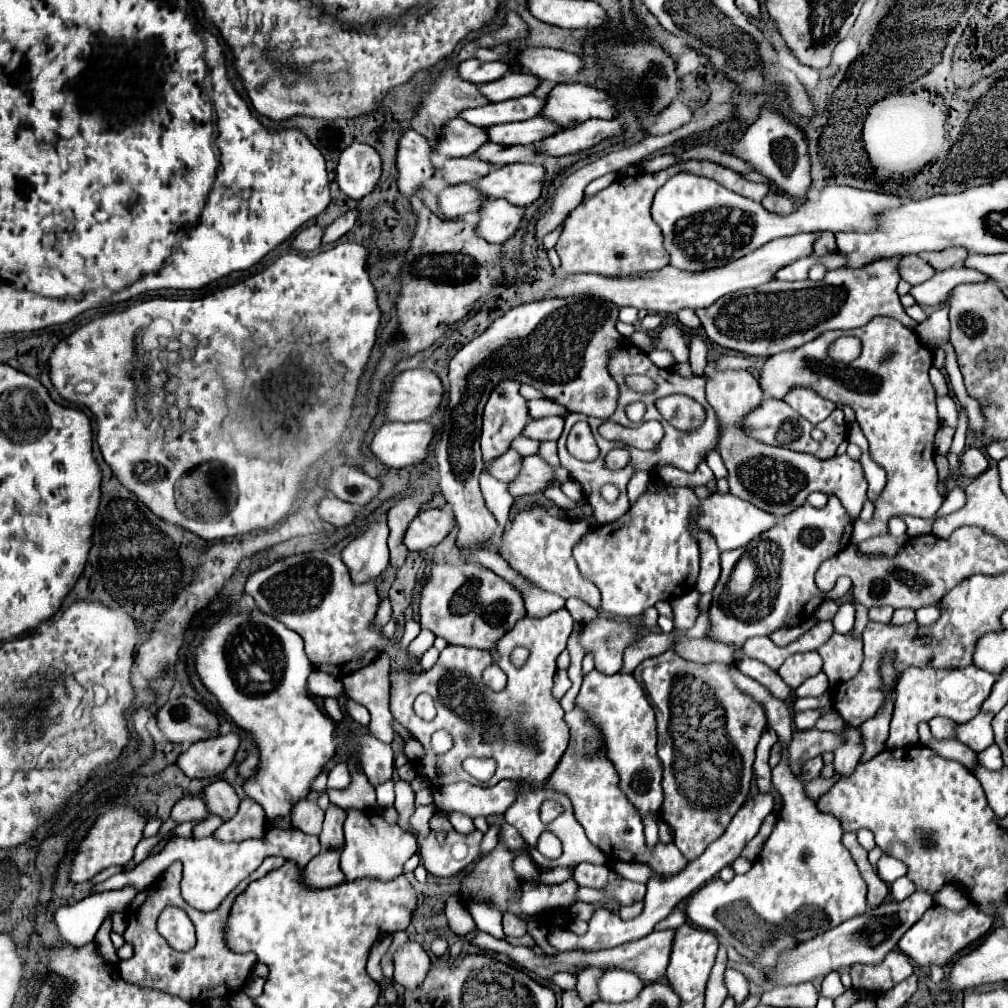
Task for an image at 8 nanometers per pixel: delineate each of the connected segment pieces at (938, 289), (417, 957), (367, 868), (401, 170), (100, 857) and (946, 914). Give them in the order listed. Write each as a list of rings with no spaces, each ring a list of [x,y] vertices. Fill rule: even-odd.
[[[950,268],[936,272],[935,275],[922,283],[916,285],[909,291],[910,295],[916,297],[918,305],[944,305],[950,291],[956,285],[971,282],[983,282],[988,278],[977,270],[961,270],[960,268]]]
[[[408,941],[394,955],[394,981],[404,989],[418,989],[430,971],[430,957],[420,943]]]
[[[348,811],[348,819],[344,823],[346,843],[342,849],[342,861],[340,867],[348,881],[362,879],[362,877],[376,877],[376,879],[394,879],[404,871],[404,863],[416,853],[418,843],[414,835],[404,831],[398,825],[386,823],[382,815],[378,813],[362,813],[362,811]]]
[[[412,129],[400,137],[398,157],[396,157],[398,187],[400,187],[400,193],[404,193],[406,197],[416,195],[422,183],[434,177],[436,169],[430,161],[432,151],[434,149],[430,147],[428,139],[424,135],[418,135]]]
[[[114,807],[114,809],[98,815],[96,823],[92,825],[88,835],[80,841],[80,845],[76,849],[76,855],[72,859],[70,879],[74,883],[84,883],[112,865],[128,863],[134,857],[134,847],[142,839],[144,825],[146,825],[146,819],[132,809],[126,809],[126,807]]]
[[[970,903],[962,913],[954,913],[954,911],[948,911],[946,907],[932,905],[922,915],[922,919],[916,921],[910,931],[906,931],[904,939],[900,939],[900,949],[920,967],[932,967],[932,965],[946,967],[946,965],[950,965],[952,957],[958,951],[962,951],[976,939],[984,937],[990,931],[990,927],[992,927],[992,919],[988,919],[988,915],[980,913],[974,903]]]

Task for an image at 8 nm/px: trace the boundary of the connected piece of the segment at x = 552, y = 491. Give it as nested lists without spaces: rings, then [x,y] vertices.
[[[552,485],[552,487],[548,487],[546,491],[544,491],[544,495],[548,497],[548,499],[552,499],[558,507],[562,507],[562,509],[574,509],[576,505],[578,505],[578,501],[572,501],[572,499],[568,499],[562,491],[560,491],[560,485]]]

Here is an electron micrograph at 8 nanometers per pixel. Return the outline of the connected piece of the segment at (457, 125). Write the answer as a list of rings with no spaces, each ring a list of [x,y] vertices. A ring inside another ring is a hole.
[[[456,117],[450,123],[446,123],[446,127],[442,129],[436,153],[448,157],[466,157],[466,155],[474,155],[488,141],[490,139],[486,127],[476,127]]]

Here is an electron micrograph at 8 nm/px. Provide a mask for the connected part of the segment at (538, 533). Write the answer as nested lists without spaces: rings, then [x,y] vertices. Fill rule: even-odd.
[[[534,507],[530,511],[520,511],[510,527],[502,533],[498,543],[498,553],[528,581],[542,587],[544,591],[556,593],[564,599],[576,597],[584,603],[588,603],[594,609],[600,609],[600,591],[594,587],[594,583],[588,583],[572,557],[574,545],[588,533],[588,529],[594,529],[598,523],[596,519],[580,519],[580,521],[566,521],[562,517],[548,515],[542,507]]]

